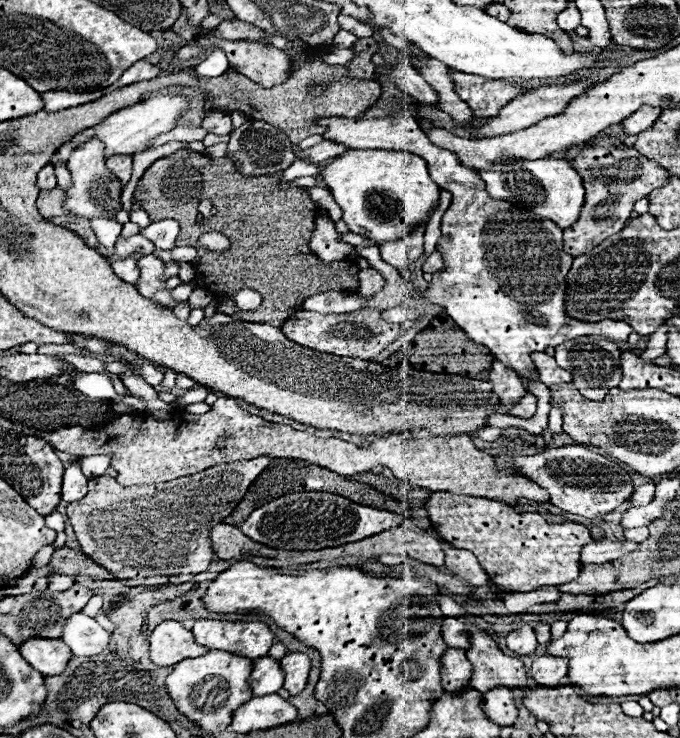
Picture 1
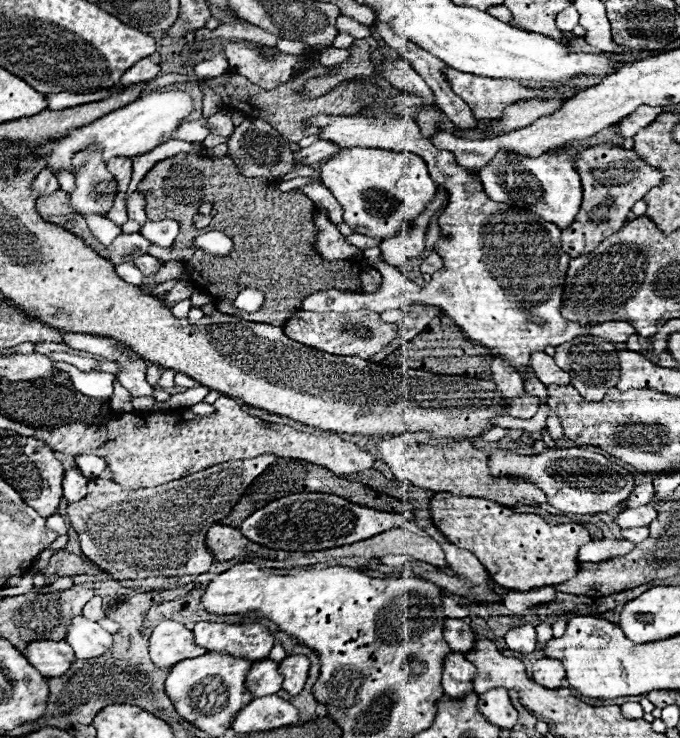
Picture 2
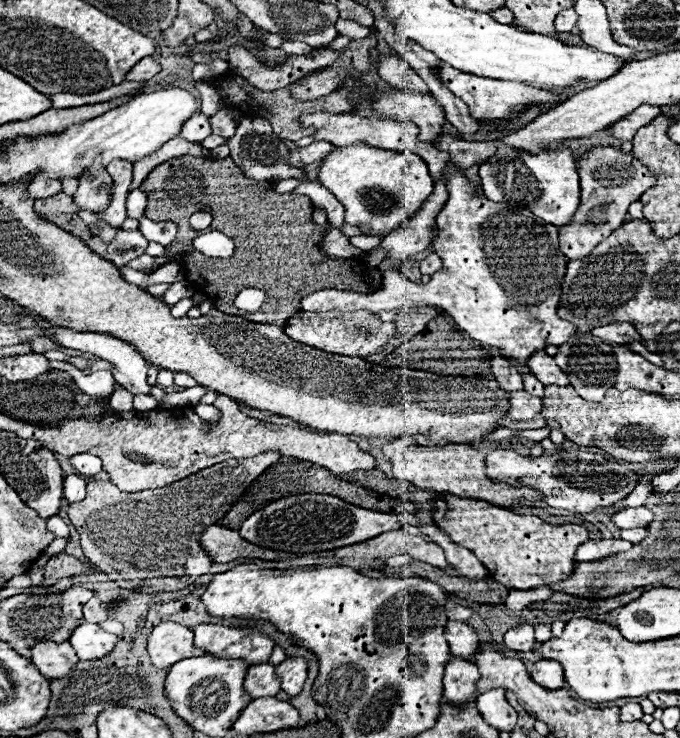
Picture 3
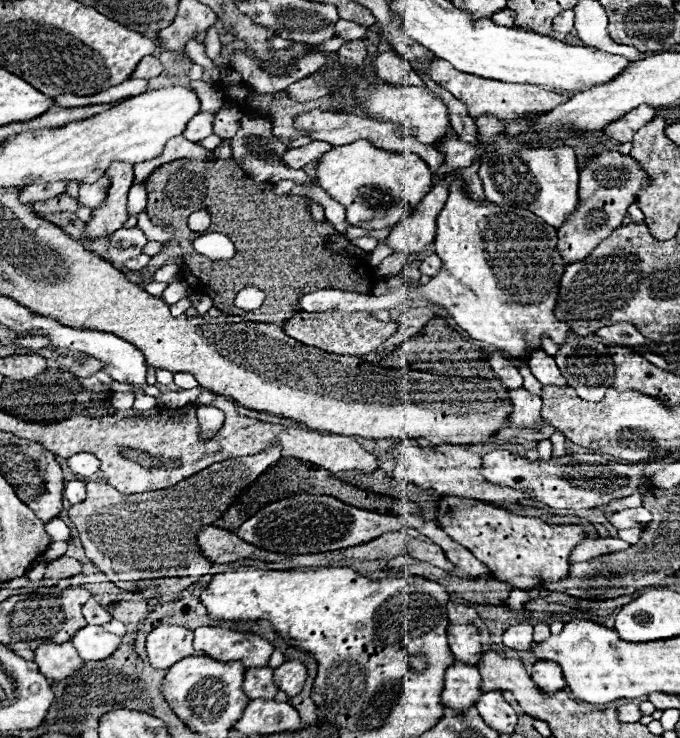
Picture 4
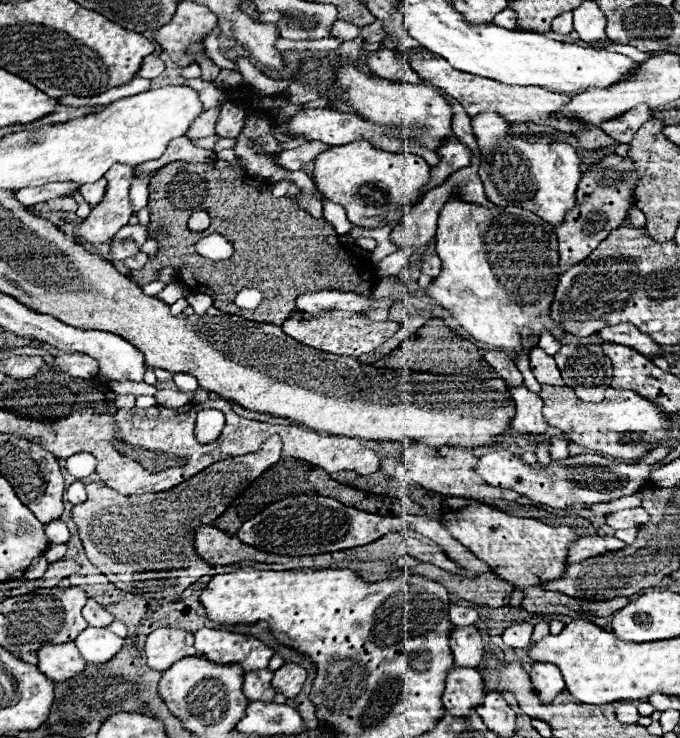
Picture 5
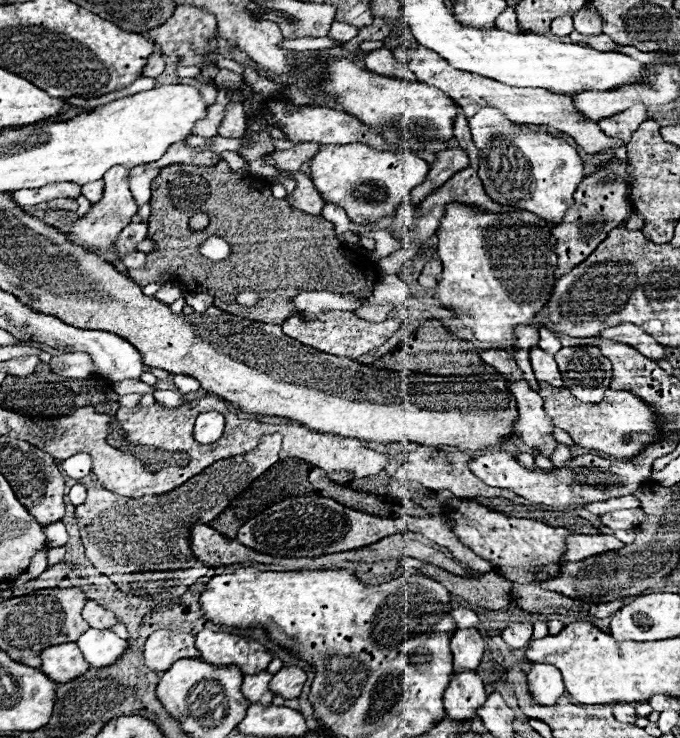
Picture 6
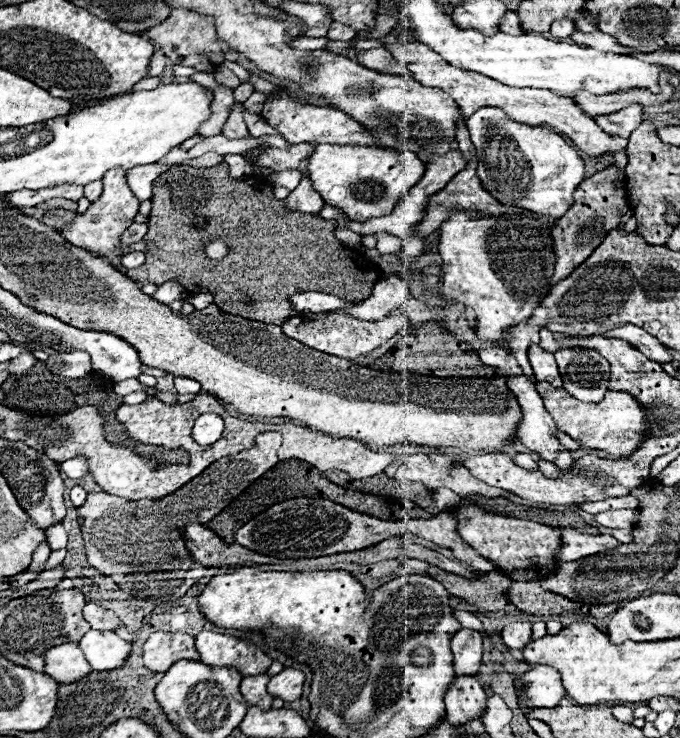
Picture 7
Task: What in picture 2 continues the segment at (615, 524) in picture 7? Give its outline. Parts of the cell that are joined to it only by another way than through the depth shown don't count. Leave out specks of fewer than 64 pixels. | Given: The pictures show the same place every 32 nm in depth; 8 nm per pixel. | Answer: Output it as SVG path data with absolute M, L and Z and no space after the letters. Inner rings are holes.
M648 504L640 508L628 508L618 516L618 526L622 528L638 528L638 526L648 526L654 516L658 516L658 504Z

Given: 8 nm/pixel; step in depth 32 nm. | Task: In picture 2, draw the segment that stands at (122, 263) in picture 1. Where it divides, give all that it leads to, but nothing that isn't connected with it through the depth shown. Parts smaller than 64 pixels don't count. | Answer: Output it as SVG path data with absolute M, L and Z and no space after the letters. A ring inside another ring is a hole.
M132 261L115 265L114 267L120 278L122 278L127 283L134 284L136 286L149 283L145 282L144 275L134 266Z

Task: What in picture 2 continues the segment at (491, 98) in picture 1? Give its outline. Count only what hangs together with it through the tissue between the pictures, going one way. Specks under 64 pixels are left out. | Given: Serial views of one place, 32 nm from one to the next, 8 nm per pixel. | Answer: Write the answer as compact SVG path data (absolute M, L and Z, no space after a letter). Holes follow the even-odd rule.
M446 68L446 78L450 80L452 90L472 108L472 114L482 118L498 118L508 104L524 100L528 96L538 96L534 88L526 88L514 80L496 80L474 74L462 74L452 68Z

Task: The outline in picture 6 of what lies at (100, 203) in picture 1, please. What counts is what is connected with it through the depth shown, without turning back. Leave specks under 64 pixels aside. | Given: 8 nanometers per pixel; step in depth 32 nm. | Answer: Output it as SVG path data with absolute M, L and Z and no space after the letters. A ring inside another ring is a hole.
M96 180L82 186L82 196L86 196L90 204L96 204L102 198L102 192L104 192L104 180Z

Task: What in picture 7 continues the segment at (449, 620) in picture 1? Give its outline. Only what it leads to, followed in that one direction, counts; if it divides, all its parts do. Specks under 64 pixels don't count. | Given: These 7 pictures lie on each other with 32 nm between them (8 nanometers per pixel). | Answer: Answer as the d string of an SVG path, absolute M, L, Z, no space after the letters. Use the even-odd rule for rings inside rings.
M462 628L452 638L452 652L454 652L454 672L456 676L462 674L476 674L482 660L482 634L476 630Z

